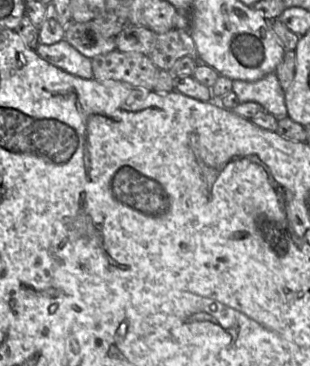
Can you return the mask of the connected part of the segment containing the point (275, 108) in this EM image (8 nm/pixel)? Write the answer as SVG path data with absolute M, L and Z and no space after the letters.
M275 72L256 81L233 80L232 92L239 103L256 102L278 120L288 116L285 91Z

